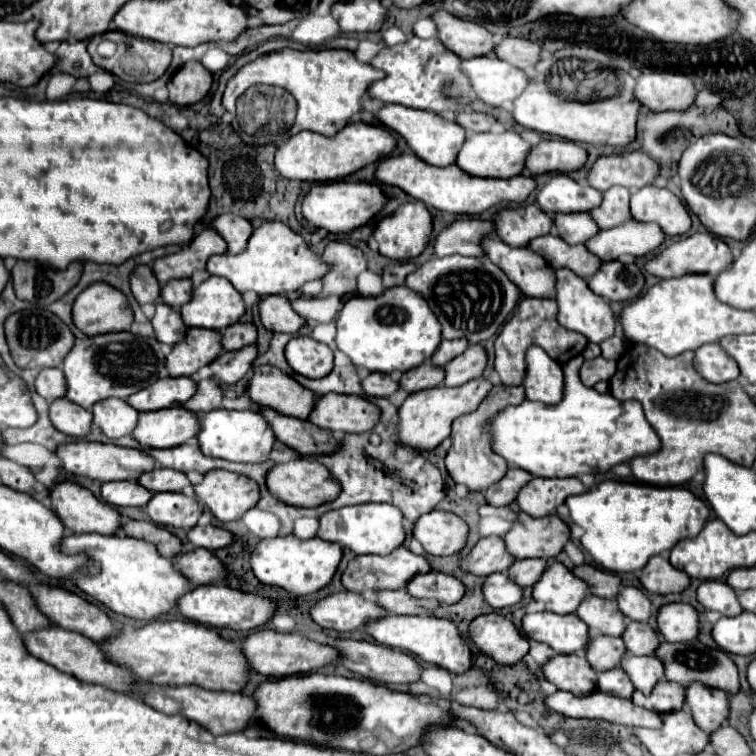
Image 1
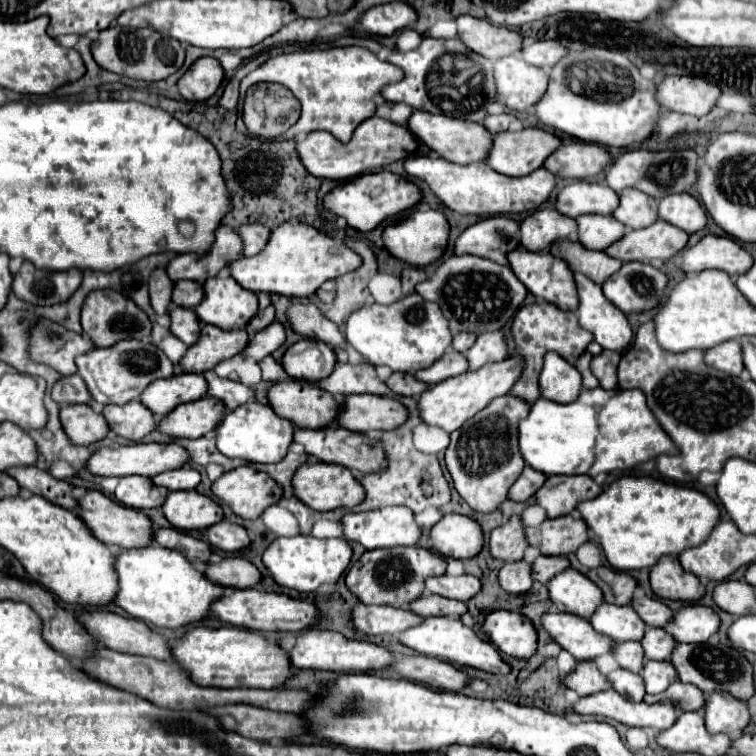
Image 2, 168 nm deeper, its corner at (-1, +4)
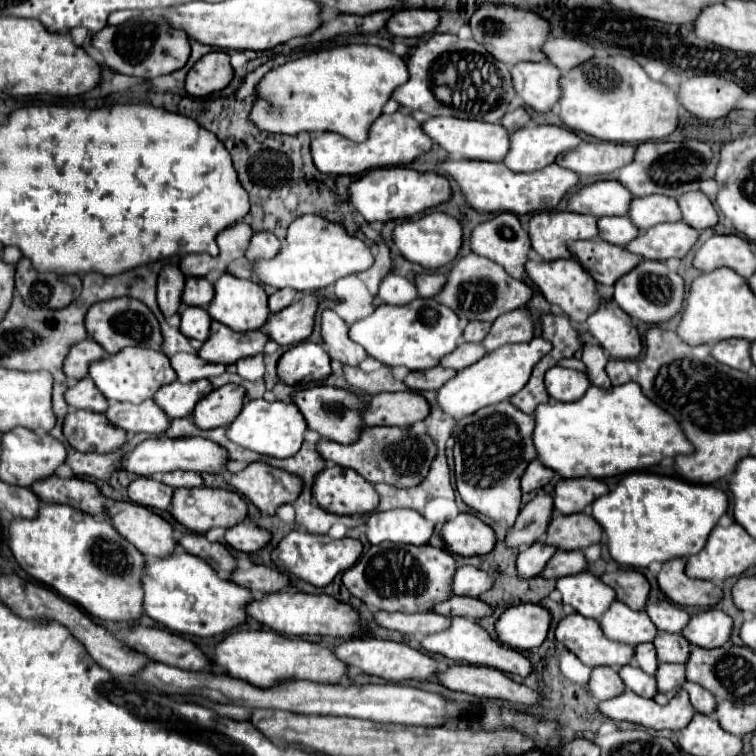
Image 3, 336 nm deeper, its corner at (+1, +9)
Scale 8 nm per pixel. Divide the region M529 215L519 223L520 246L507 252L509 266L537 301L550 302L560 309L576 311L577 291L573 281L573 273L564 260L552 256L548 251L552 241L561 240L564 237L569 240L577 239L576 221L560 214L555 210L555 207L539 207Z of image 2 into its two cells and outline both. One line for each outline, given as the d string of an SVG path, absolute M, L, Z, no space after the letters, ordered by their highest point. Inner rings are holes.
M539 207L529 215L519 223L519 245L522 249L540 252L548 250L552 241L561 240L564 237L567 237L569 240L577 239L575 219L567 218L567 216L560 214L560 212L555 210L555 207Z
M520 246L507 252L507 260L514 275L535 296L537 301L550 302L560 309L576 311L576 284L573 281L573 273L564 260L552 256L548 250L535 252L522 249Z

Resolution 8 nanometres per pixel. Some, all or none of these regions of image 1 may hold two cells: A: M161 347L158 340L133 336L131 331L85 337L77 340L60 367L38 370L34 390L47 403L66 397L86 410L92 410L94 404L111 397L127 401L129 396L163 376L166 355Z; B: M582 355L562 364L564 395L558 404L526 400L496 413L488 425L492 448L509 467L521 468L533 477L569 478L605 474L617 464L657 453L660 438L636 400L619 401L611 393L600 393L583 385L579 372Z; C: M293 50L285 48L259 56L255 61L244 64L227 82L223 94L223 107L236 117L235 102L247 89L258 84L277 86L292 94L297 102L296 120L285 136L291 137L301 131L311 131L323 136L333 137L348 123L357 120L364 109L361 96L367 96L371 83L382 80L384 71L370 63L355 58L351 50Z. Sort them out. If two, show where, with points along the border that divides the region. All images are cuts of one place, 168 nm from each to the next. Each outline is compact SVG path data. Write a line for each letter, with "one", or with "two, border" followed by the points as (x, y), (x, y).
A: two, border (60, 366), (63, 377), (66, 380), (66, 396)
B: one
C: one

